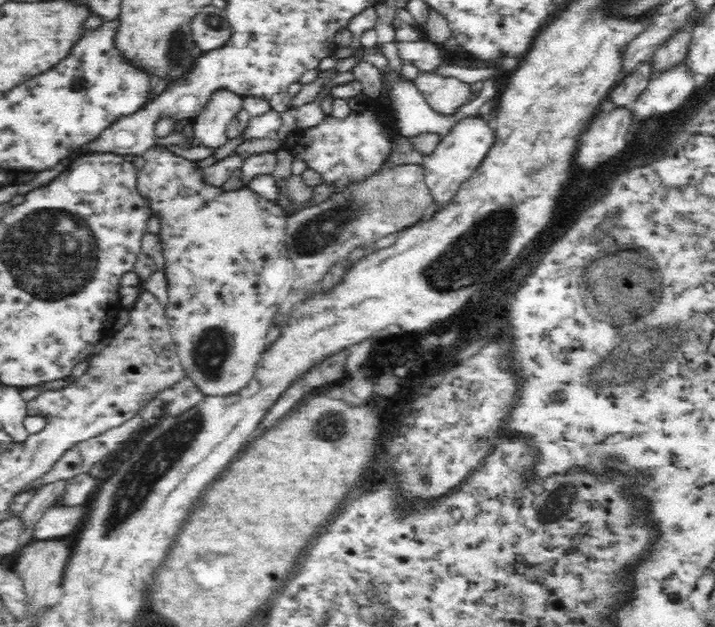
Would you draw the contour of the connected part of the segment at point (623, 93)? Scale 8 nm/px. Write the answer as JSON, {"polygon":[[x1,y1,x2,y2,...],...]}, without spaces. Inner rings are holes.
{"polygon":[[648,61,630,72,616,88,609,92,607,99,614,104,614,109,624,108,631,111,633,102,636,102,636,99,646,90,651,78]]}

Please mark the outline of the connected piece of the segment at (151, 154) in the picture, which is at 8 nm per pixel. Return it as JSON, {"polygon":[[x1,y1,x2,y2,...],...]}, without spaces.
{"polygon":[[166,145,152,146,143,154,146,163,140,170,137,170,137,190,140,193,144,203,148,205,151,215,160,218,159,237,162,246,162,254,166,260,162,273,166,280,168,302,166,302,166,314,171,326,172,336,181,360,182,366,187,374,187,379,192,382,194,388,204,397,227,397,238,394,243,388,246,388,251,380,256,376,260,360,263,356,264,346,266,346,266,335,270,331,275,320,275,312,280,302,283,302,284,296,292,288,292,261,287,257,287,212,282,209,277,199,268,200,260,196,256,191,248,186,241,189,224,190,221,186,214,186,207,182,205,177,205,168,200,167,201,160,188,160,184,156,177,156,168,150]]}

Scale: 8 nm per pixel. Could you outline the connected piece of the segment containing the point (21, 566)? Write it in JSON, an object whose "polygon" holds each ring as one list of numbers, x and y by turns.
{"polygon":[[62,538,34,540,21,548,14,571,22,578,33,610,45,608,46,592,62,581,70,555]]}

